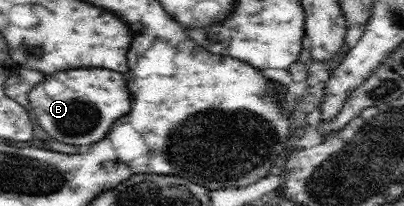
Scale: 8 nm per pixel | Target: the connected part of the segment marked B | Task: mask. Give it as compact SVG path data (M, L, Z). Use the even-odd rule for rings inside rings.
M72 69L54 73L52 77L46 77L33 87L28 99L30 109L48 136L78 146L81 151L88 151L93 143L104 139L104 135L109 134L112 123L126 115L132 103L124 75L112 69Z

